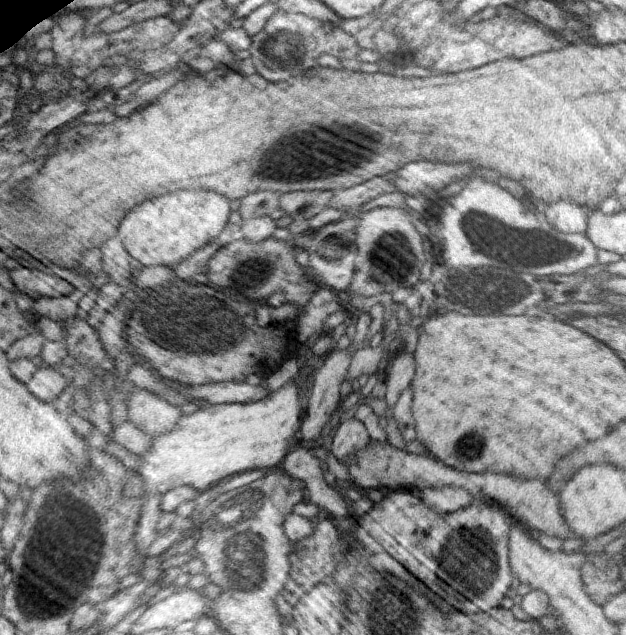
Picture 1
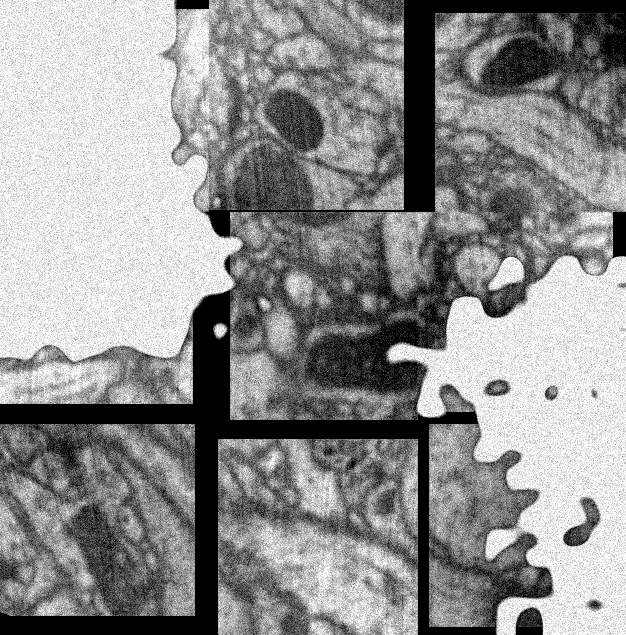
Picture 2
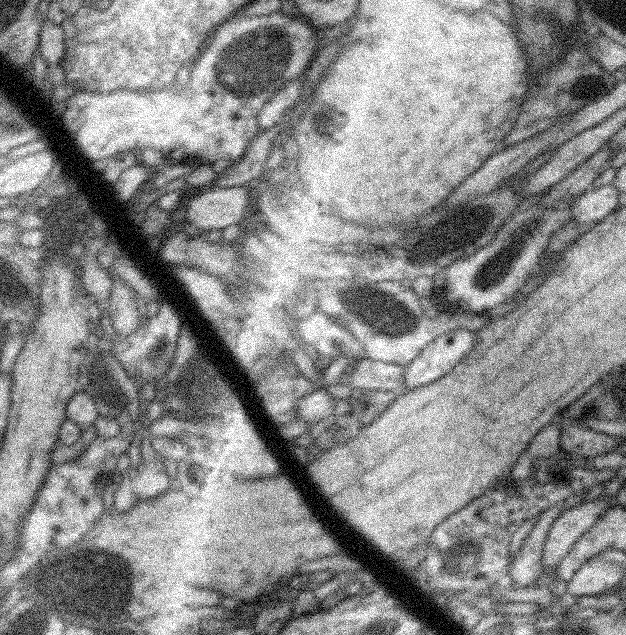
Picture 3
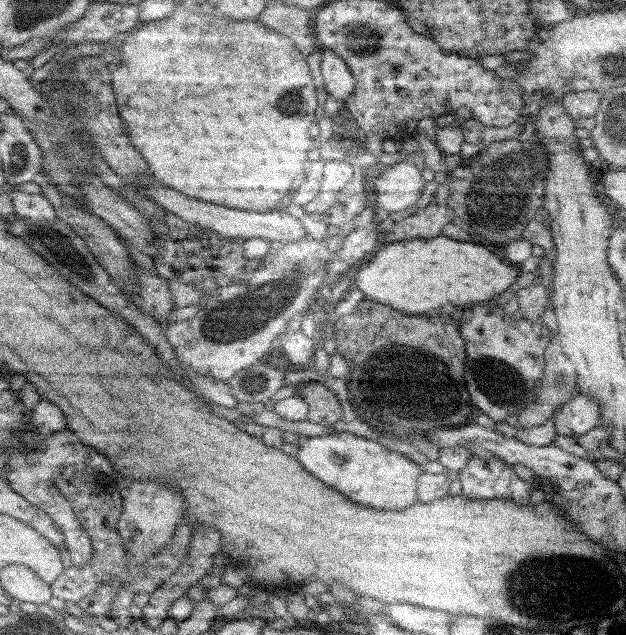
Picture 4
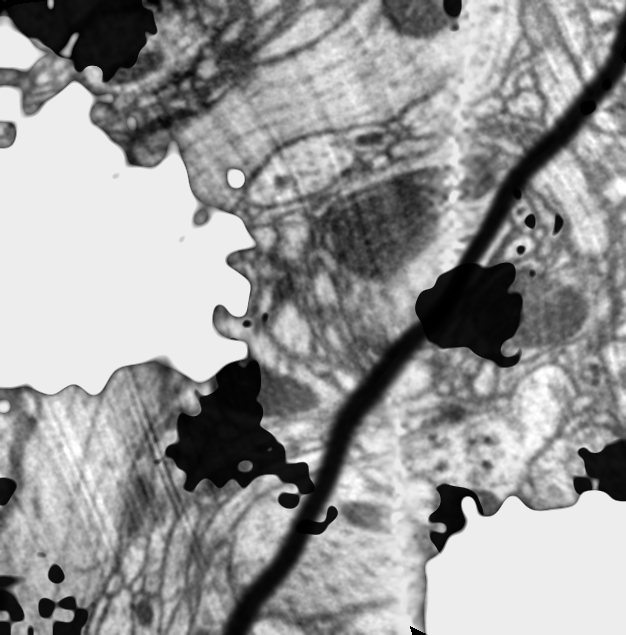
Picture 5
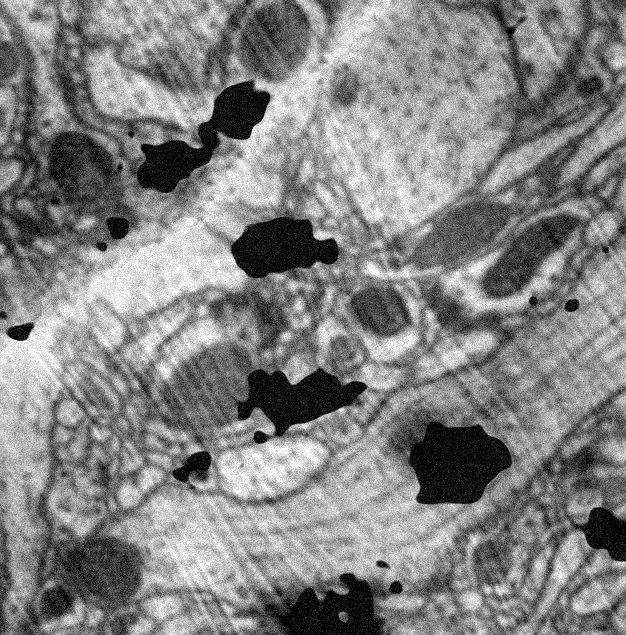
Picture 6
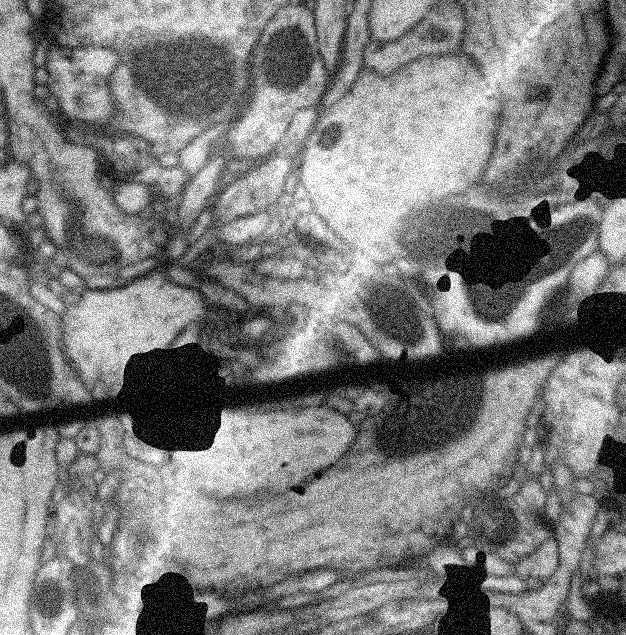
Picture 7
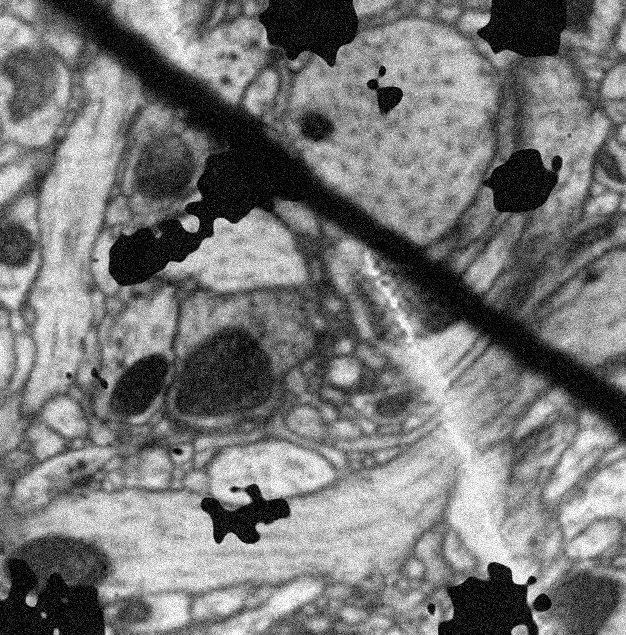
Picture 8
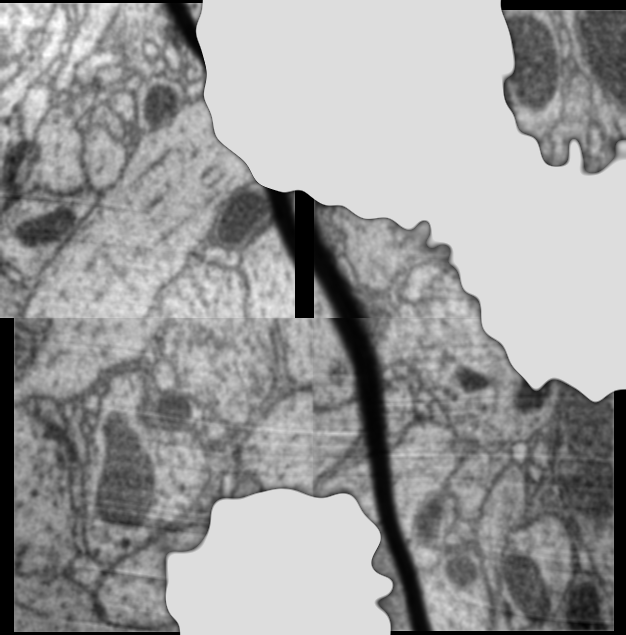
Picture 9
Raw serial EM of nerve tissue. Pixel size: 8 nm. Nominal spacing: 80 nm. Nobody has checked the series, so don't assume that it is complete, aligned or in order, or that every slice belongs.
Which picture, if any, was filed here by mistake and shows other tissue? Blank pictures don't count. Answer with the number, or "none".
9

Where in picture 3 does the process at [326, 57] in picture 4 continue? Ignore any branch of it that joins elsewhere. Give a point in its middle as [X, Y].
[276, 108]

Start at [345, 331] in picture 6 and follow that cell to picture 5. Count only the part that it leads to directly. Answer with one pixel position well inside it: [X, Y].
[291, 328]

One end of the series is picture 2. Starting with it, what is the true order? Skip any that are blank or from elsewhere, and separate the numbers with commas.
2, 8, 4, 5, 3, 6, 1, 7

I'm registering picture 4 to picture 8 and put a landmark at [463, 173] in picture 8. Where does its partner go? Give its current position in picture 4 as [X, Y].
[165, 151]

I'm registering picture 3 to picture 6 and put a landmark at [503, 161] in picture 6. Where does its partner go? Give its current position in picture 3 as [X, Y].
[497, 159]

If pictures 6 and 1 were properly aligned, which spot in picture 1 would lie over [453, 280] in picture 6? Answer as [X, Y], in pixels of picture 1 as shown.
[455, 253]

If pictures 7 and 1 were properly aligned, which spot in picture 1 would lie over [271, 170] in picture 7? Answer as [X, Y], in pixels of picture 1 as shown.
[394, 473]

